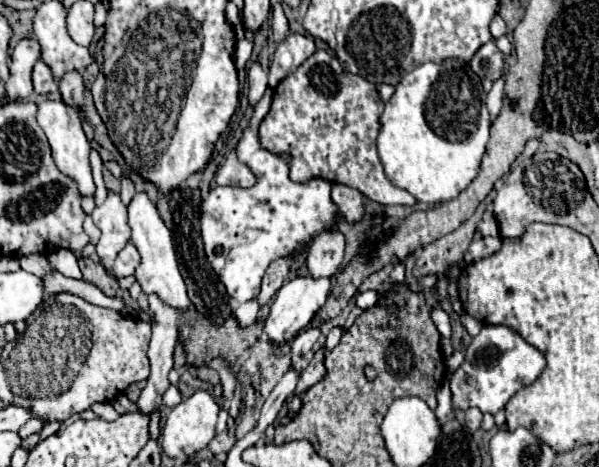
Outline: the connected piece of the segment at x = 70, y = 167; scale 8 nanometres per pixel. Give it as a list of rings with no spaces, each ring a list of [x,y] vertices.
[[[46,99],[44,103],[38,105],[38,125],[44,129],[44,133],[48,137],[48,143],[52,147],[52,157],[54,157],[58,169],[78,183],[78,189],[82,195],[94,195],[96,187],[92,181],[92,171],[90,171],[90,161],[88,161],[90,145],[88,145],[86,135],[82,131],[80,117],[78,117],[76,109],[62,103],[62,101]]]

